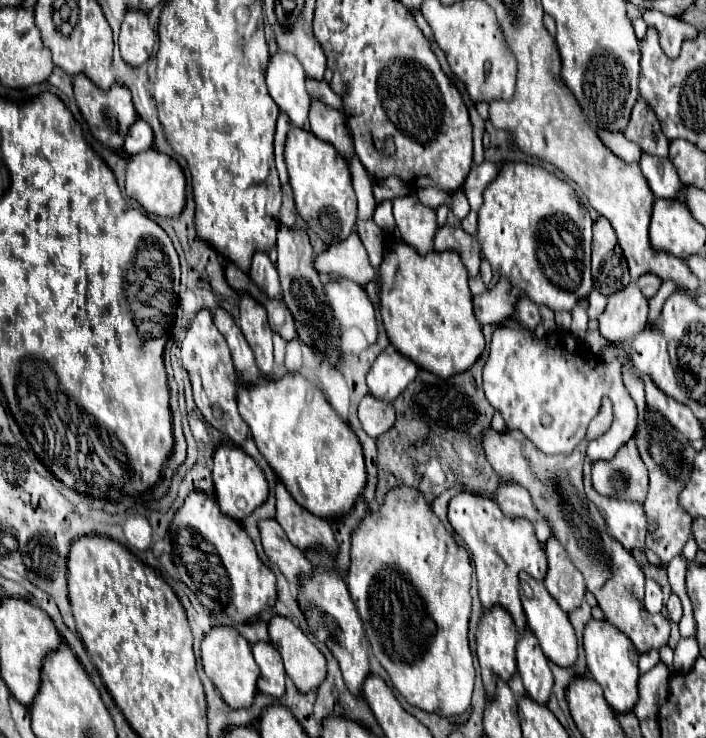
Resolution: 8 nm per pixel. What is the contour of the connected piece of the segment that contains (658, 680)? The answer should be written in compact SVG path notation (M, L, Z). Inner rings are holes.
M659 662L653 670L649 670L647 674L643 674L639 678L639 700L633 708L633 714L639 720L657 716L661 704L665 704L665 700L667 700L669 676L671 676L671 670L667 668L667 664Z

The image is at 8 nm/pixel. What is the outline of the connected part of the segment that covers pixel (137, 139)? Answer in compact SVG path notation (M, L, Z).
M139 118L139 120L129 128L123 148L125 148L125 152L127 152L129 156L133 156L133 154L137 154L137 152L141 152L141 150L147 150L149 146L153 146L153 130L151 130L151 126L149 126L145 120Z

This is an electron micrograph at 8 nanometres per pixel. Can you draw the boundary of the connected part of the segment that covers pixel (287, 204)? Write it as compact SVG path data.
M283 184L283 206L281 206L281 224L285 226L295 226L295 202L293 202L293 194L291 194L291 186Z

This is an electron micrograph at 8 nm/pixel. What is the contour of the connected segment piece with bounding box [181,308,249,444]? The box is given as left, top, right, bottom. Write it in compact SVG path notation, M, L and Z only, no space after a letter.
M207 308L195 316L195 320L191 322L191 326L187 330L187 336L181 346L181 362L191 380L195 404L201 410L201 414L205 416L205 420L209 420L209 424L213 424L215 428L221 428L221 432L227 434L235 444L241 444L245 440L245 436L249 434L249 426L237 412L237 402L235 402L237 376L235 376L227 340L217 330L213 316Z

